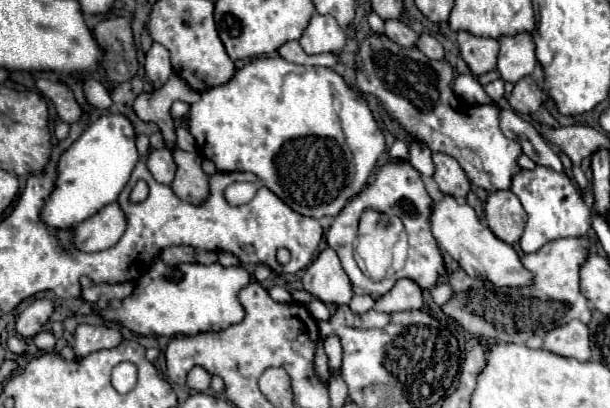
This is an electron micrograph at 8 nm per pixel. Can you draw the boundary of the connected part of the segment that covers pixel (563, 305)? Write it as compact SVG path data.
M567 237L551 241L537 253L523 255L523 267L533 273L531 285L525 287L495 287L493 283L483 285L481 279L469 277L463 269L449 271L447 283L451 285L453 295L445 305L441 305L441 311L467 333L503 343L525 343L531 335L545 335L547 331L573 319L589 323L591 307L579 291L579 267L587 259L589 249L589 239Z

